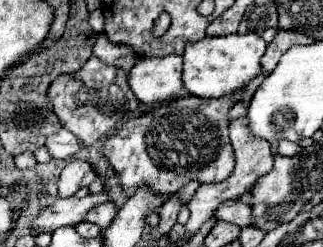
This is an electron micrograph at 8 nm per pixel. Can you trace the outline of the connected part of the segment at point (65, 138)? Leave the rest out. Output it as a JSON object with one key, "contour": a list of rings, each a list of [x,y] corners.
{"contour":[[[60,129],[60,131],[54,133],[52,137],[48,137],[46,149],[48,149],[48,153],[50,153],[54,159],[66,159],[66,157],[76,155],[82,147],[80,147],[80,141],[78,141],[70,131]]]}

